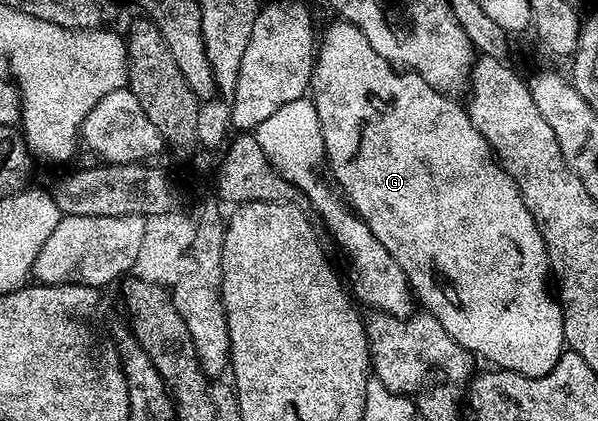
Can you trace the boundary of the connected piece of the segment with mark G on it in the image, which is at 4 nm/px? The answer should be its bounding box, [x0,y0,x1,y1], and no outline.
[309,21,557,377]

